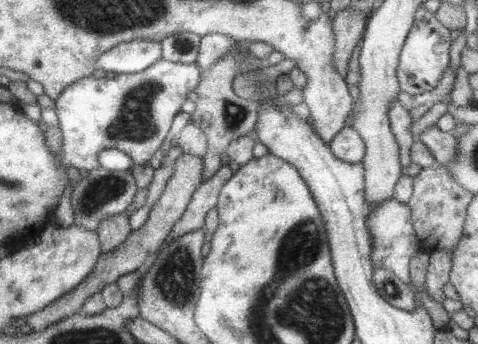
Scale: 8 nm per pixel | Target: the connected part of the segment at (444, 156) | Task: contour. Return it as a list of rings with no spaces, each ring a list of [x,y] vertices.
[[[436,125],[430,126],[418,138],[433,153],[436,165],[447,165],[458,157],[459,139],[453,133],[442,132]]]

